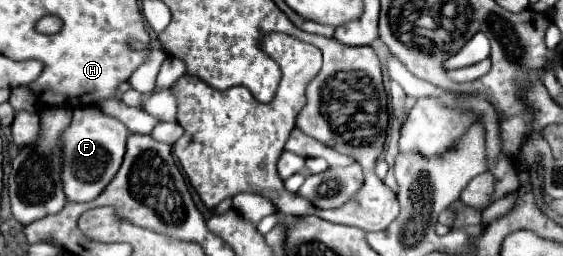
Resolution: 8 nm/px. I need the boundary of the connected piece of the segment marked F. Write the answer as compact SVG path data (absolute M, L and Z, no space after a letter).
M77 107L73 121L59 137L59 149L63 157L63 193L73 203L85 203L95 199L105 185L115 177L125 155L125 125L117 119L109 119L97 107Z

